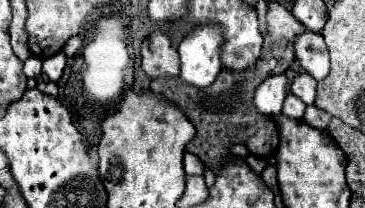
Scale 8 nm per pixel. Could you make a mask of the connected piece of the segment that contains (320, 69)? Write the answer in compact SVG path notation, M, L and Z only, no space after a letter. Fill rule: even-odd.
M306 30L302 36L298 36L296 58L300 60L300 66L316 80L324 80L330 72L328 48L320 34Z

